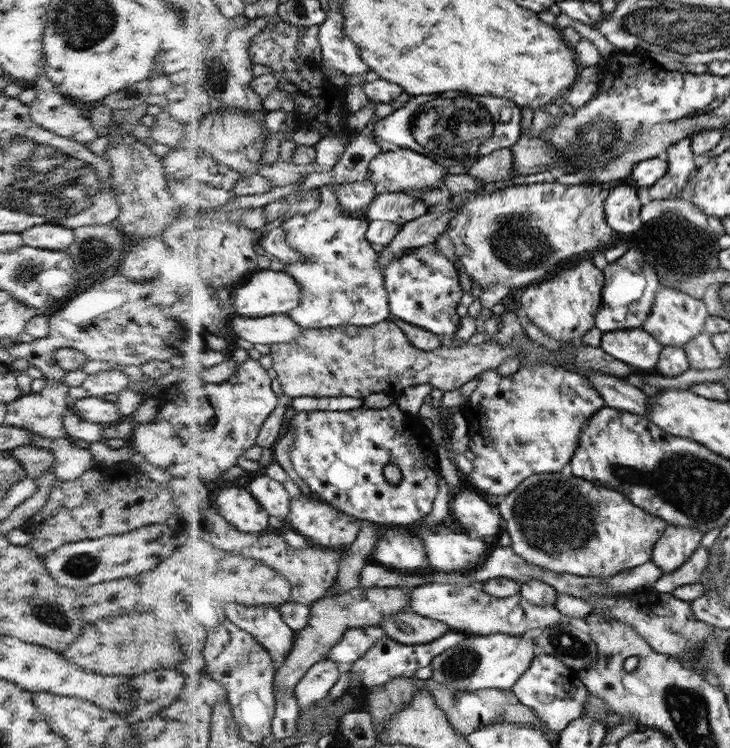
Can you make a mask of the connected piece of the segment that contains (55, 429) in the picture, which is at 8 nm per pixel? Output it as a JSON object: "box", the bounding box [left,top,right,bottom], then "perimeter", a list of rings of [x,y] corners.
{"box":[4,379,70,439],"perimeter":[[[45,379],[46,386],[37,394],[25,394],[7,404],[4,424],[28,429],[36,435],[46,439],[56,439],[67,436],[63,425],[63,417],[70,404],[69,390],[63,382]]]}

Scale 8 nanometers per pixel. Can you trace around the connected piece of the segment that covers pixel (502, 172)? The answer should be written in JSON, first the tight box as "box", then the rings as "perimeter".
{"box":[467,147,516,184],"perimeter":[[[511,147],[501,148],[476,158],[467,168],[467,174],[476,179],[482,179],[485,184],[498,182],[498,180],[510,180],[516,178],[512,171],[514,162],[515,157],[511,152]]]}

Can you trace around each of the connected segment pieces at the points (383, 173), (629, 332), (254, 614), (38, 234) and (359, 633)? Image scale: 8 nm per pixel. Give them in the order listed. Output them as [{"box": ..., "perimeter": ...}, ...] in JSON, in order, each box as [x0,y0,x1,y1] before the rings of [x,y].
[{"box":[368,147,447,192],"perimeter":[[[390,147],[384,149],[371,164],[371,172],[368,180],[374,181],[376,186],[384,191],[407,192],[407,190],[433,189],[446,179],[447,168],[444,167],[426,153],[414,151],[414,149],[404,147]]]},{"box":[601,328,664,373],"perimeter":[[[631,328],[603,333],[601,347],[616,360],[632,365],[641,373],[651,373],[664,346],[644,328]]]},{"box":[224,603,297,670],"perimeter":[[[227,603],[224,605],[226,614],[234,624],[240,625],[240,628],[250,631],[271,653],[278,670],[287,661],[293,652],[295,641],[297,640],[297,631],[295,631],[283,617],[280,608],[274,605],[248,606],[238,603]]]},{"box":[22,223,74,251],"perimeter":[[[44,223],[22,231],[24,245],[66,251],[74,241],[72,229],[63,225]]]},{"box":[327,626,387,664],"perimeter":[[[381,626],[352,628],[344,635],[342,642],[333,648],[327,659],[333,659],[338,664],[357,663],[386,636],[387,632]]]}]

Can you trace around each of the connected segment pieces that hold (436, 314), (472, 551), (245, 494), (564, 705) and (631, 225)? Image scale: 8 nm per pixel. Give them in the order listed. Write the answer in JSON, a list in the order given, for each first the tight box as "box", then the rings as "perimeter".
[{"box":[385,245,464,336],"perimeter":[[[436,245],[410,249],[402,257],[392,259],[386,265],[385,276],[393,318],[412,321],[439,336],[457,333],[461,318],[456,308],[464,294],[460,273],[454,267],[454,262],[436,249]]]},{"box":[416,525,486,572],"perimeter":[[[424,525],[416,534],[422,538],[428,550],[432,569],[444,572],[460,572],[476,566],[486,552],[486,542],[474,540],[468,534],[456,534],[446,526]]]},{"box":[215,486,271,532],"perimeter":[[[234,486],[215,494],[215,507],[230,522],[242,532],[257,532],[271,530],[271,514],[264,509],[252,491]]]},{"box":[511,652,588,732],"perimeter":[[[539,652],[531,667],[520,676],[511,691],[520,699],[520,703],[534,709],[536,716],[545,723],[546,728],[562,732],[576,718],[584,714],[584,703],[588,703],[587,685],[579,679],[578,673],[568,668],[554,656]]]},{"box":[604,185,642,234],"perimeter":[[[619,185],[607,196],[604,208],[607,209],[607,223],[616,232],[630,234],[642,226],[641,206],[638,199],[638,188]]]}]

